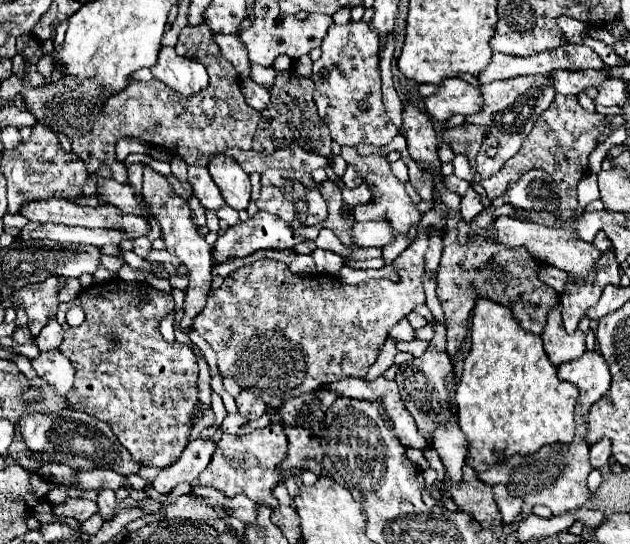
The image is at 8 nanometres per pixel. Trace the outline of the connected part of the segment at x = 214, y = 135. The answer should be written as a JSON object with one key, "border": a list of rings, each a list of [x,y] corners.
{"border":[[[186,26],[180,36],[188,36],[188,52],[192,60],[204,64],[210,76],[210,84],[206,90],[194,96],[180,96],[172,92],[164,82],[132,82],[126,90],[108,98],[104,112],[94,124],[88,138],[74,138],[72,152],[86,162],[90,174],[98,172],[102,164],[116,164],[116,142],[120,138],[140,138],[150,146],[160,146],[176,156],[180,156],[186,164],[208,166],[216,154],[226,154],[234,158],[246,174],[264,174],[268,168],[284,168],[284,170],[302,170],[312,172],[316,168],[326,168],[330,164],[328,158],[318,156],[314,152],[302,150],[298,146],[290,146],[288,150],[276,150],[272,154],[258,154],[252,150],[252,138],[260,120],[260,112],[250,108],[240,92],[240,78],[234,66],[220,54],[218,44],[214,44],[212,30],[202,26]]]}

